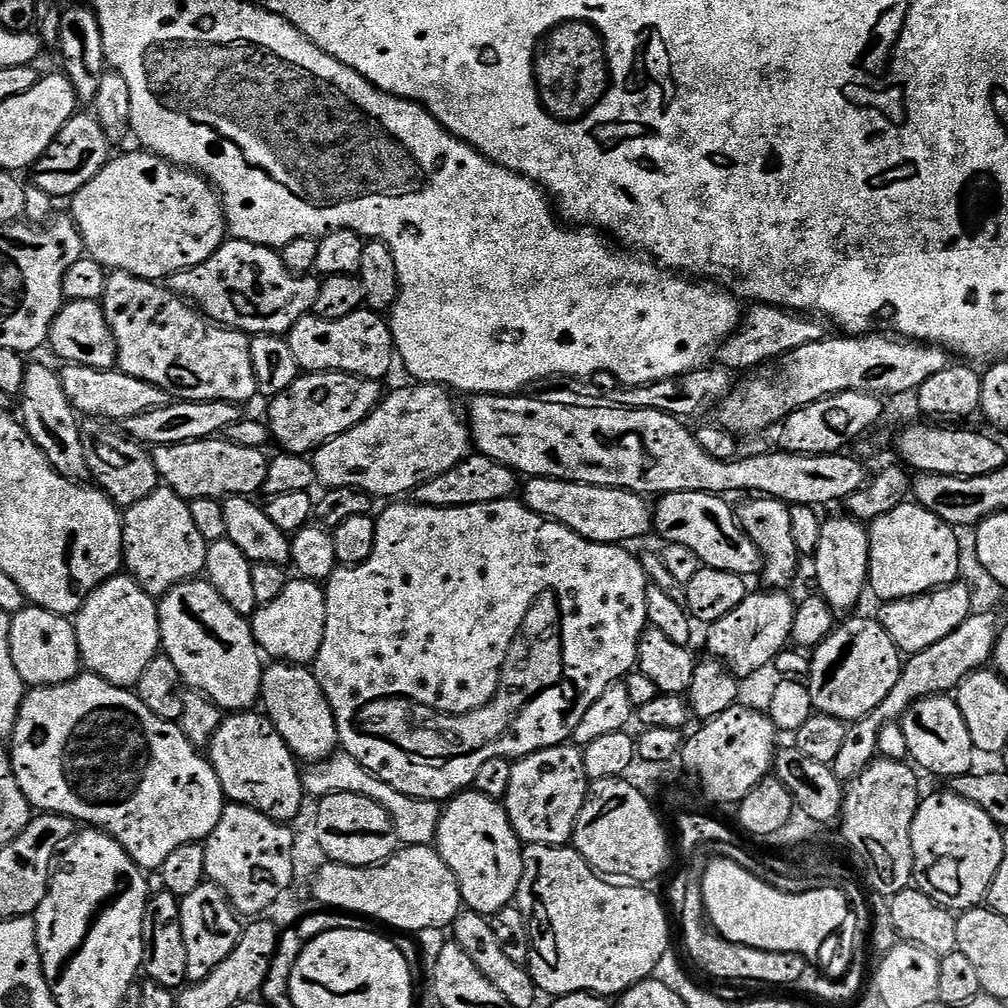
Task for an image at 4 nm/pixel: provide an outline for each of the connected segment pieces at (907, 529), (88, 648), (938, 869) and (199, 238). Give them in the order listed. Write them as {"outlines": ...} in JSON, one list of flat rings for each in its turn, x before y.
{"outlines":[[[915,502,899,504,890,514,882,514,882,518,871,521,868,528,868,588,880,602,890,600,908,600,912,596,921,596,933,592,936,588,944,588,947,584,955,584,960,576,960,540,957,529,947,524,938,514,930,514,923,506]],[[127,574,111,576,105,584,100,584,86,598,86,602,74,617,78,650,83,667,91,675,101,676,119,688,135,689,138,678,142,678,142,670,150,666,150,662,161,651,160,642,160,610,157,601,138,582]],[[945,790,921,799,912,823,912,874,915,887,943,908,959,914,985,903,988,887,1002,866,1005,833,986,810]],[[139,150,140,152,128,152,125,156,109,159,107,166,99,172,90,182,86,182,86,186,82,186,82,190,78,190,75,196,71,197,70,215,76,221,76,228,80,231,80,236,84,240,85,253,93,260,104,267,105,270,112,272,129,272,138,278,146,278,147,280,155,280,157,282,167,281,168,277,181,272,187,268,193,268,199,264,204,264,206,258,210,258,214,253,223,246,226,239,226,221,224,218,224,201,220,199,219,192,213,185,209,184,203,176,198,175,186,168,179,168,178,165,172,164,169,160,163,160,160,156,155,156,147,150]]]}

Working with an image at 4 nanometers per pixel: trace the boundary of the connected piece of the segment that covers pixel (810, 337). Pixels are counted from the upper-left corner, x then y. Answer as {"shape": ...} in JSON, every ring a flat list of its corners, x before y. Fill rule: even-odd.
{"shape":[[756,306,752,313,741,319,739,328,720,345,718,349,719,367,744,372,747,368,756,368,767,360,779,361,796,352,798,346,806,346,812,342,825,339,826,332,816,318,797,314,791,310,771,306],[720,356,720,360,719,360],[737,368,737,369,736,369]]}

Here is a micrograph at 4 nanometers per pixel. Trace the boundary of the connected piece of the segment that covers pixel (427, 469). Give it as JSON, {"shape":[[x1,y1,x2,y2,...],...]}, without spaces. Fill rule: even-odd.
{"shape":[[419,382,411,385,413,388,400,388,397,392,392,392,381,399,380,405,370,413,369,416,362,421,358,426,354,426,350,430,346,430,346,434,338,434,338,438,327,440,324,445,316,449,311,457,312,468,316,472,316,479,323,485,325,489,329,488,355,488,361,492,367,492,373,498,379,496,392,496,388,498,400,498,403,492,408,494,415,493,418,486,422,486,426,482,430,482,430,478,438,478,438,474,446,474,454,466,458,466,458,462,469,455,470,452,470,429,460,416,456,413,456,408,452,405,449,389,438,384,422,384]]}

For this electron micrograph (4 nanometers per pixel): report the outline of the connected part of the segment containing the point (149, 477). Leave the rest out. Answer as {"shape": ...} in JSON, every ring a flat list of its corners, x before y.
{"shape":[[88,418,80,425,82,446,86,450,86,466,95,487,110,497,116,507,127,510,142,498,150,498,162,481,152,461,151,451,145,445,129,438,123,431,115,432,111,423,99,418]]}

